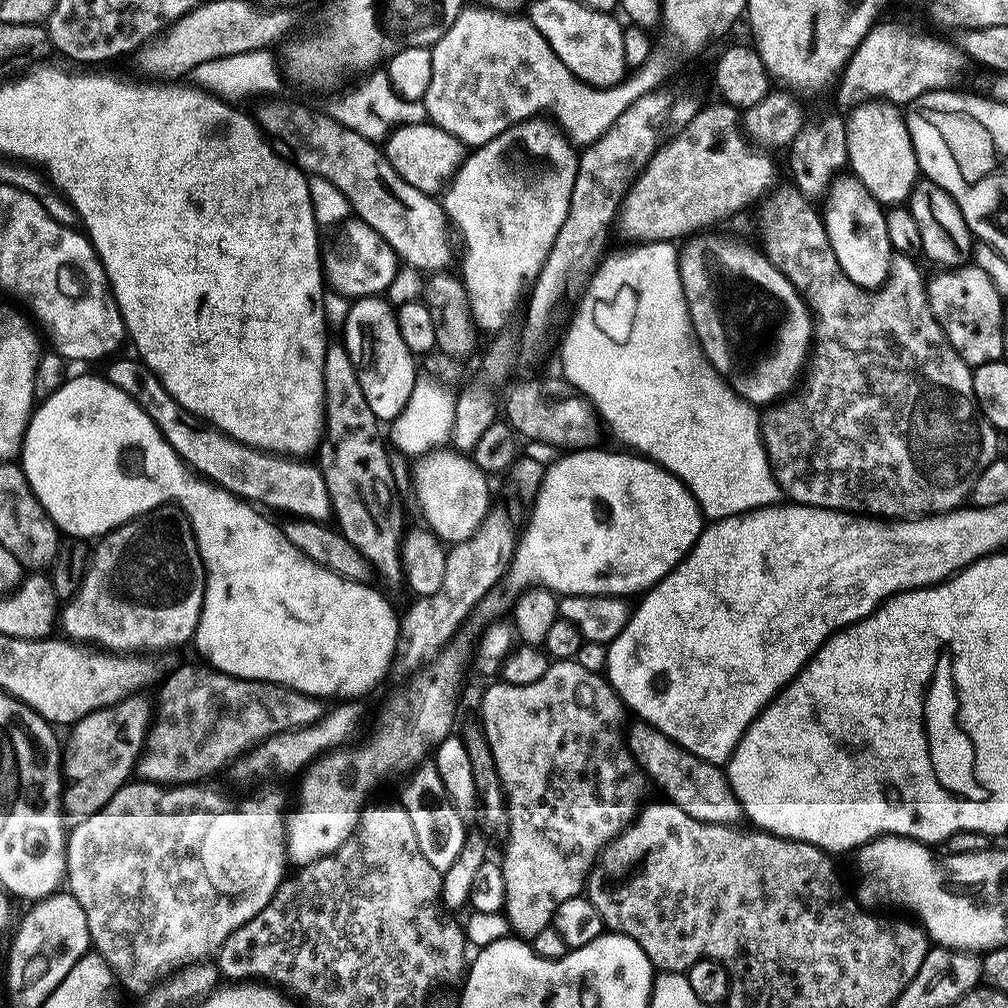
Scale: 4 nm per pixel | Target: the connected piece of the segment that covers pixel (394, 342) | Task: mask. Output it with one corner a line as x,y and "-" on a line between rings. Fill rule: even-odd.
373,294
357,299
347,309
342,327
342,343
350,354
350,362
356,371
358,386
380,422
391,422
404,408
418,379
417,357
406,348
396,321
397,309

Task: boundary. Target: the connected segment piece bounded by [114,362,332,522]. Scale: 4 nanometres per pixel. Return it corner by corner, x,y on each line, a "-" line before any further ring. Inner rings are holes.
136,362
136,365
134,365
133,368
129,370
128,376
126,373
120,372
117,374
117,376
114,376
114,380
117,385
120,385
123,387
125,392
129,394
134,394
134,399
136,403
139,404
140,408
144,411
144,413
150,419
152,419
154,423
156,423
156,428
164,435
165,442
169,444
170,447
173,448
173,450
175,450
177,456
179,456
180,459
184,461
185,465
187,465
189,469
194,468
196,471
202,472
203,474
202,473
198,473
198,474
201,474
203,477
206,477
209,481
212,481
215,485
218,485
221,488
227,489
227,491
231,492
233,495
248,499
249,501
252,501
252,502
257,502
256,500
261,500
261,502
265,504
265,506
263,505
265,509
281,508
281,510
284,512
292,512
288,514
291,514
293,517
307,518
309,520
318,520
321,522
327,521
329,517
332,516
332,503
330,502
330,498
328,497
328,491
326,490
326,482
324,481
324,474
323,472
320,471
319,467
317,467
315,463
304,464
308,462
303,462
301,459
298,459
298,458
287,458
278,454
267,454
264,452
258,452
253,449
244,447
243,444
237,444
236,441
233,440
231,436
228,436
224,432
219,432
219,430
209,426
207,423
205,423
205,421
193,416
192,413
187,412
187,410
180,403
178,403
178,401
175,400
173,396
171,396
168,393
167,390
165,390
163,382
161,382
156,377
156,375
149,370
149,368
145,368
143,363

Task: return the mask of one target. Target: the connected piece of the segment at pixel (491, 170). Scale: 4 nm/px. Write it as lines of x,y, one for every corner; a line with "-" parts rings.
531,118
514,124
471,154
465,155
463,164
442,196
447,219
455,227
456,224
460,227
464,244
468,247
468,253
464,256
462,281
468,292
476,327
483,333
496,334
503,329
500,327
515,310
524,283
526,288
540,273
558,230
562,230
562,222
566,222
570,194
574,190
578,152
555,123
547,124
540,119

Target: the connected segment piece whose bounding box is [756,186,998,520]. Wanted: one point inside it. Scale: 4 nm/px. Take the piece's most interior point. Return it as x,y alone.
887,425

